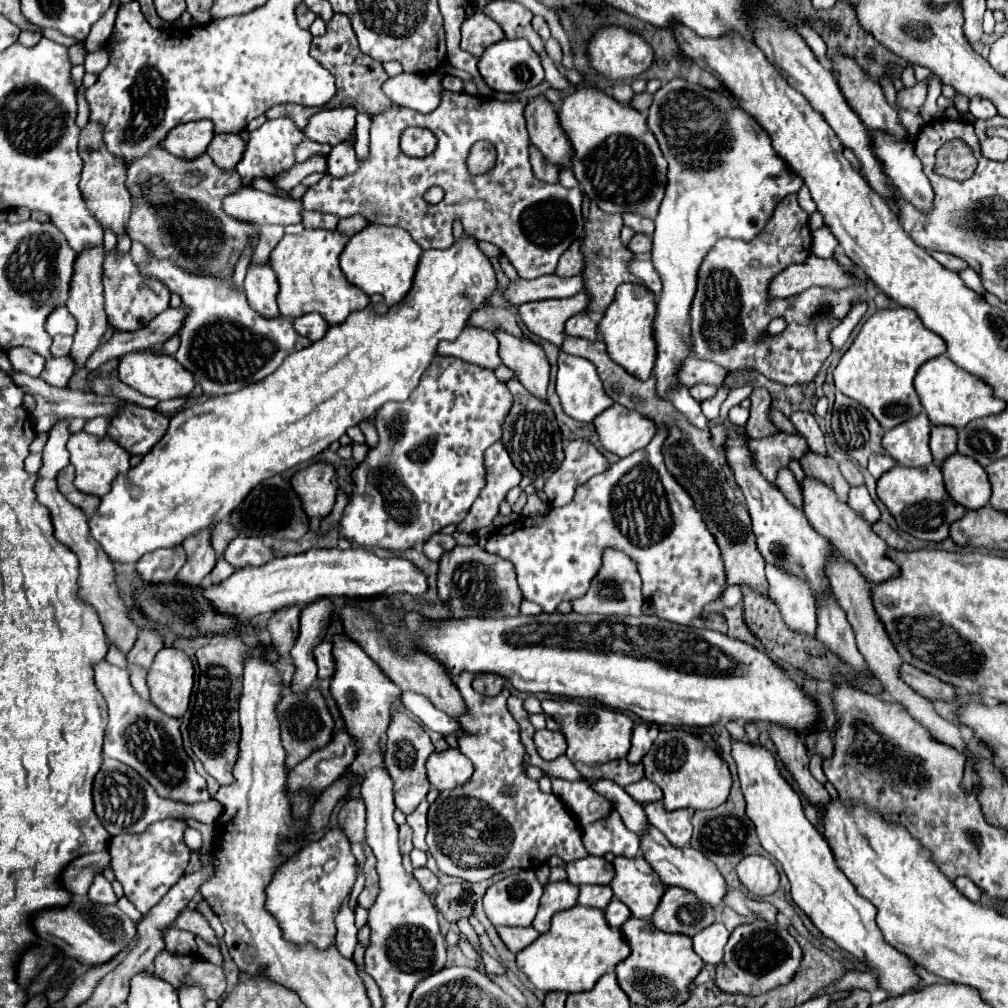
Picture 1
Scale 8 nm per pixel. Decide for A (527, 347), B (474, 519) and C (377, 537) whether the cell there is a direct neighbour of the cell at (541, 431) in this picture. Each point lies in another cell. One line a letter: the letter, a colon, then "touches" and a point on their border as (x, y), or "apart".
A: touches (527, 389)
B: touches (511, 458)
C: touches (508, 410)

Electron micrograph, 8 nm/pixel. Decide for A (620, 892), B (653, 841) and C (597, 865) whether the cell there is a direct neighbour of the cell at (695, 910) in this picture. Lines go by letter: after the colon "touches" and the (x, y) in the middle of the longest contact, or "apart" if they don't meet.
A: touches (659, 902)
B: touches (694, 894)
C: apart

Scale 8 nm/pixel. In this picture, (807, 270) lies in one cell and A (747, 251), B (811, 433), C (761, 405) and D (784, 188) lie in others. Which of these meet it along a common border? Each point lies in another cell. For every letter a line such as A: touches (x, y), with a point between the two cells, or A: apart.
A: touches (808, 287)
B: apart
C: apart
D: apart

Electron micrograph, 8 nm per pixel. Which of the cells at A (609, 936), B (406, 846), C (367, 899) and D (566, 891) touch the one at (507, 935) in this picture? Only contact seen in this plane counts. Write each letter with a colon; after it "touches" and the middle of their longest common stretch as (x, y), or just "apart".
A: touches (529, 944)
B: apart
C: apart
D: touches (535, 929)

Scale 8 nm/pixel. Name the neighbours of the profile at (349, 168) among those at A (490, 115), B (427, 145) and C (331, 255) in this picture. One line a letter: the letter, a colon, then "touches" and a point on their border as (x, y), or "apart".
A: touches (344, 175)
B: apart
C: apart

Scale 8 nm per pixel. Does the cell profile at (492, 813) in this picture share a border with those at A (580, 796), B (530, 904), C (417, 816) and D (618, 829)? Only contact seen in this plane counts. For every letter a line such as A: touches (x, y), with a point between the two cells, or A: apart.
A: touches (567, 808)
B: touches (527, 869)
C: touches (426, 828)
D: touches (583, 842)

